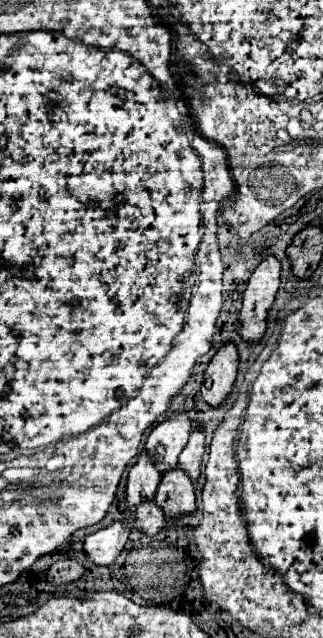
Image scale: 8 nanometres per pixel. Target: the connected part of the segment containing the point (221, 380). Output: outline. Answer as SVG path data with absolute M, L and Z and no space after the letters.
M233 343L223 345L211 359L205 371L205 383L201 387L201 395L209 407L219 407L231 393L237 375L237 363L239 357Z

